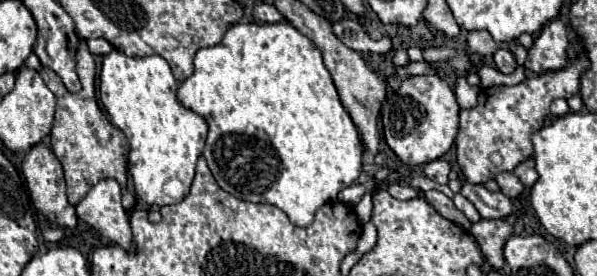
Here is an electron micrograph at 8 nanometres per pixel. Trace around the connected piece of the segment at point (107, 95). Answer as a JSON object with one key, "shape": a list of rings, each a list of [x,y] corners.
{"shape":[[[110,51],[100,69],[100,101],[104,109],[108,111],[110,123],[120,129],[126,139],[128,139],[128,171],[134,181],[134,189],[142,201],[148,205],[172,205],[178,203],[190,189],[194,181],[194,167],[196,159],[202,155],[208,125],[206,121],[192,113],[190,109],[184,109],[176,101],[176,89],[178,81],[174,79],[170,65],[164,57],[160,55],[150,55],[150,57],[128,57],[120,51]]]}

